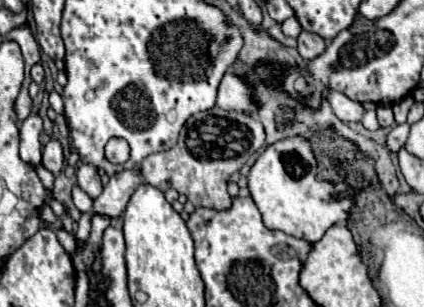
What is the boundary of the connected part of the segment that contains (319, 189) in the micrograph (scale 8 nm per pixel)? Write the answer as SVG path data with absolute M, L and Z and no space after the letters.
M297 134L291 138L283 138L265 148L265 152L257 158L253 168L249 170L249 192L253 202L257 204L263 222L271 230L281 230L295 238L303 238L307 242L319 242L323 234L333 224L345 224L351 208L357 206L359 190L349 182L347 174L341 172L341 162L335 160L335 168L341 174L341 180L317 180L319 162L311 150L311 142L307 136Z

